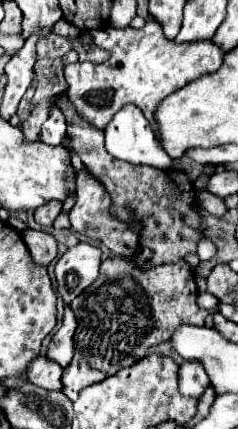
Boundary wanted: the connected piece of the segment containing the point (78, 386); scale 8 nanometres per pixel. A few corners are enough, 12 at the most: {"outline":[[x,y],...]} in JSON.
{"outline":[[119,256],[71,302],[65,396],[203,326],[185,260]]}

